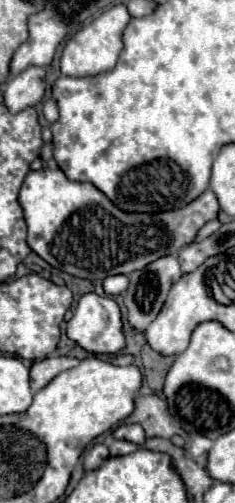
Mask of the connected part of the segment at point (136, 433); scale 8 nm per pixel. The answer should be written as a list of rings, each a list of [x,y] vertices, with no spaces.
[[[123,424],[123,426],[119,426],[119,428],[113,432],[113,436],[119,438],[119,440],[135,442],[135,444],[139,444],[139,446],[145,444],[145,432],[143,432],[143,428],[141,428],[139,424]]]

